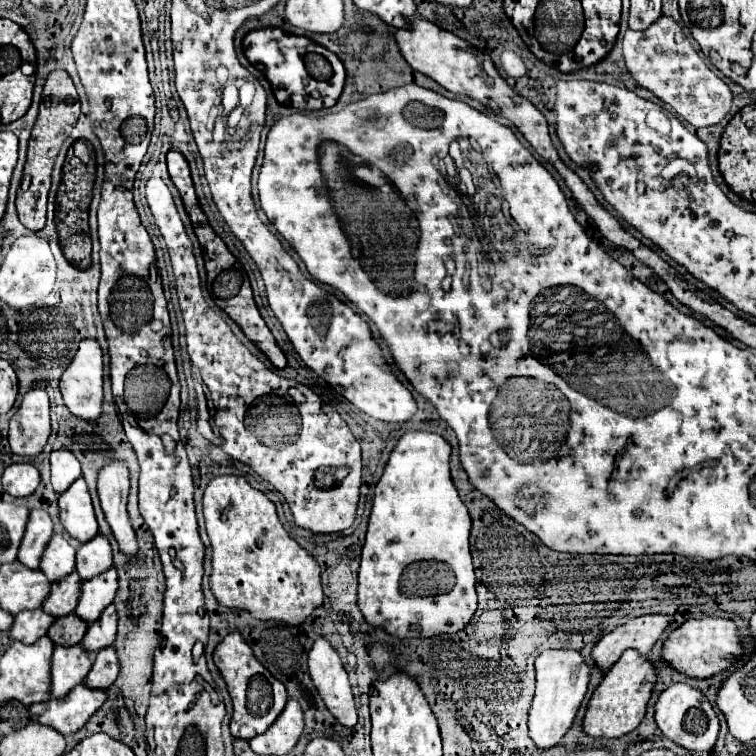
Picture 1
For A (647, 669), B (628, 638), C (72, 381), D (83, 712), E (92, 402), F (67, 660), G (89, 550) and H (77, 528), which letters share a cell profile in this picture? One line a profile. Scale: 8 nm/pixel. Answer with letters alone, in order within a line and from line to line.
A
B
C E
D
F
G
H

